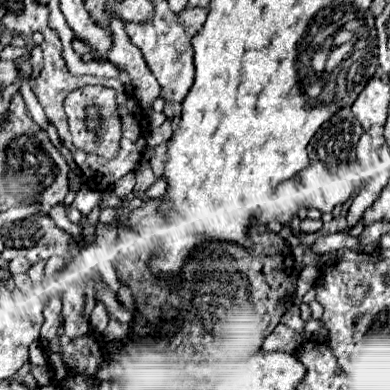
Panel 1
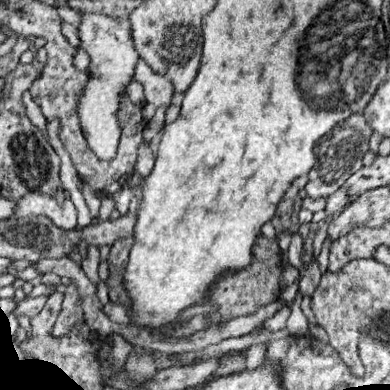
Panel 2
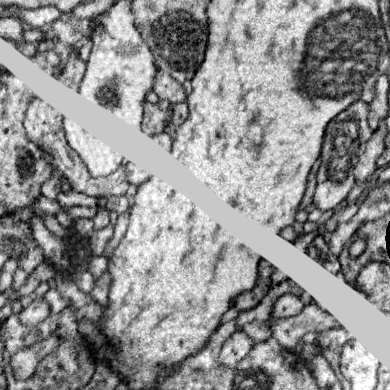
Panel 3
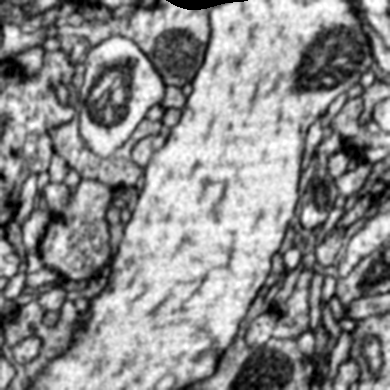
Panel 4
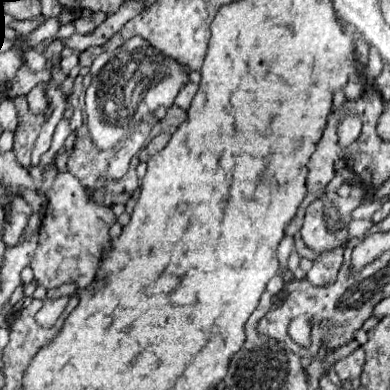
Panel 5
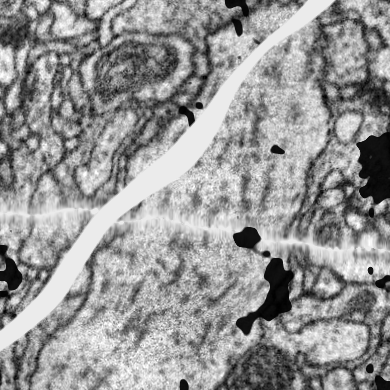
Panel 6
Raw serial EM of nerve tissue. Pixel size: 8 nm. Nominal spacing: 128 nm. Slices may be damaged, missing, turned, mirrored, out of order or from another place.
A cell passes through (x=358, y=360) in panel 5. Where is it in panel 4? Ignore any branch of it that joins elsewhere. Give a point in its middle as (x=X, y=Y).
(x=348, y=373)

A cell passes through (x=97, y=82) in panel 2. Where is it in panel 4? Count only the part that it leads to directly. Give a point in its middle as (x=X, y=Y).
(x=107, y=124)

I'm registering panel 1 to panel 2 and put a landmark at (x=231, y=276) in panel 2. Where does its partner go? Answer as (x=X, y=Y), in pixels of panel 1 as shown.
(x=235, y=276)

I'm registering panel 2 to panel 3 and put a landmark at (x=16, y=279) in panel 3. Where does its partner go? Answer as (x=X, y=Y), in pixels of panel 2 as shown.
(x=26, y=271)

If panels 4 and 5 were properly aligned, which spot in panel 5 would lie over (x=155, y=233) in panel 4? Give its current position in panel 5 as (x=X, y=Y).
(x=154, y=231)

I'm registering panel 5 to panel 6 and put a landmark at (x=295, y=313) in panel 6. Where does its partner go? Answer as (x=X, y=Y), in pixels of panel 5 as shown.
(x=286, y=307)

